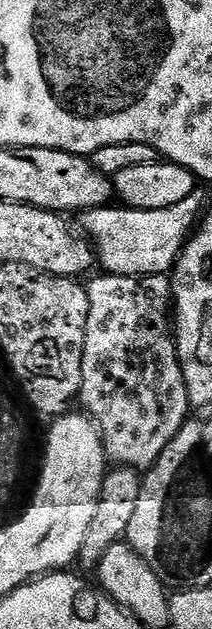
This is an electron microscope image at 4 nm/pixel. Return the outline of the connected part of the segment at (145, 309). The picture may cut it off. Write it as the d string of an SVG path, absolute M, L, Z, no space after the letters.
M100 273L93 283L87 284L87 289L90 297L90 317L86 321L86 345L82 353L82 385L80 386L78 403L85 407L81 408L94 420L95 426L100 432L100 439L104 443L105 456L113 464L121 467L134 467L137 471L144 473L148 468L153 467L158 461L158 457L162 457L166 445L170 445L170 441L174 441L176 434L181 431L190 418L188 390L180 368L180 358L176 356L174 323L170 318L170 312L174 307L172 284L168 275L109 275Z

